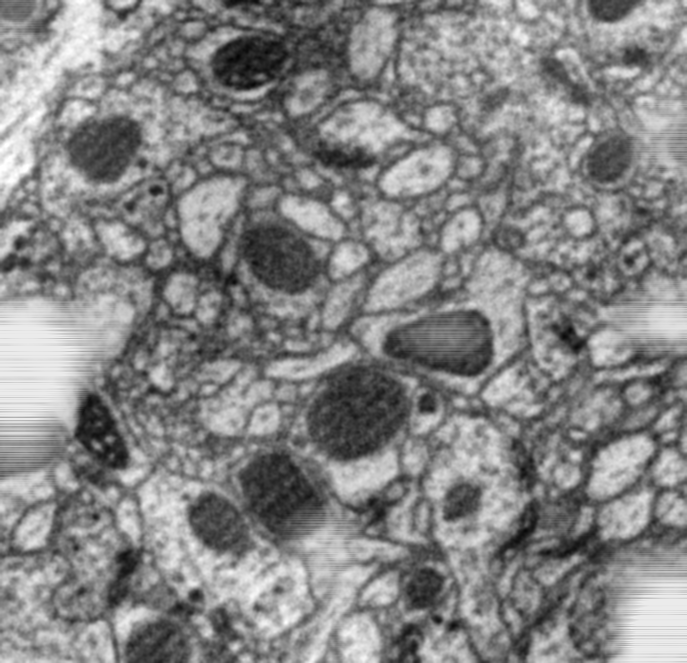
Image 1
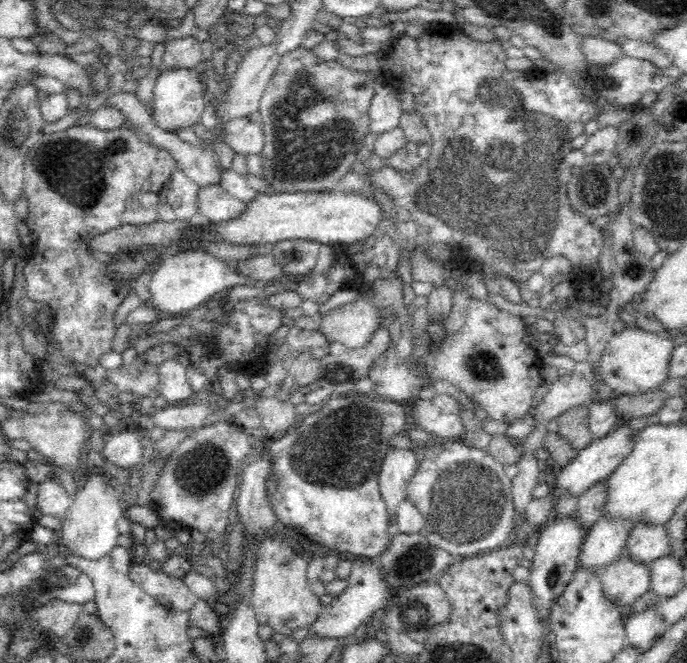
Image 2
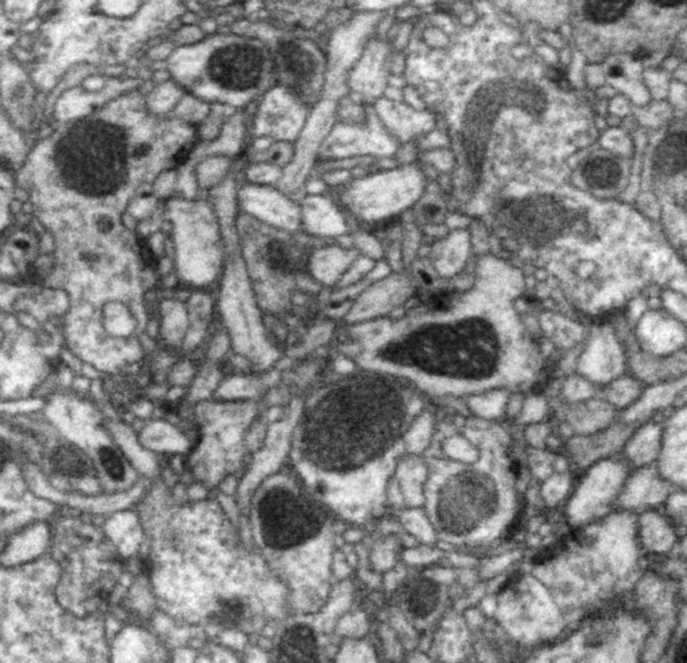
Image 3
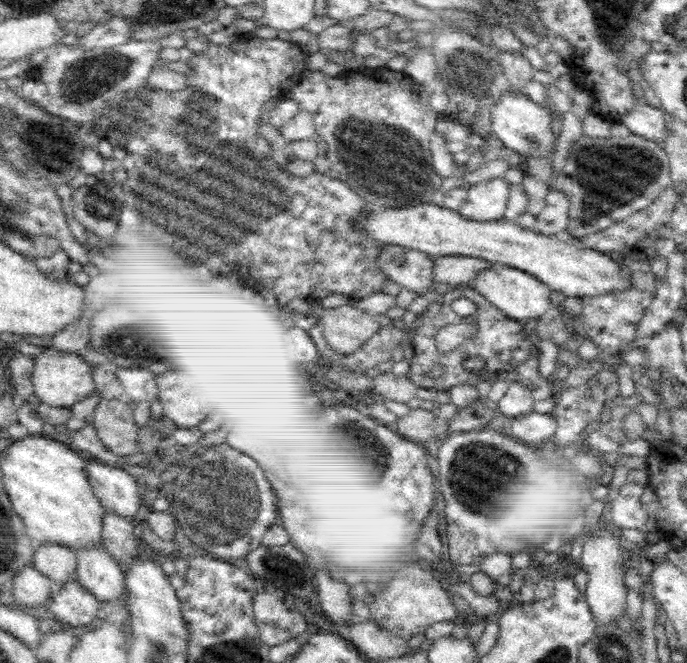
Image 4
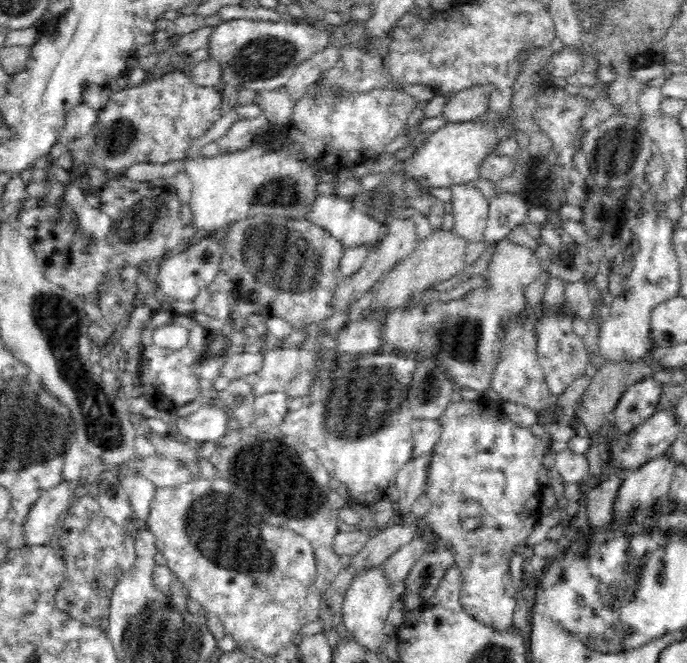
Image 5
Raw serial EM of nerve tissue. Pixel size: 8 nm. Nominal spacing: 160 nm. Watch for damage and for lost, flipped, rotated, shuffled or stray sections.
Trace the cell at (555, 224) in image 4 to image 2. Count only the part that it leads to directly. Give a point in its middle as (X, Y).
(143, 208)

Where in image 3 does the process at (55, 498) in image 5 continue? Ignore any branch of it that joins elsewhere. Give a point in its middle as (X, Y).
(29, 544)

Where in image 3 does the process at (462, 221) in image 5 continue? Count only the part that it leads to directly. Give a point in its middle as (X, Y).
(451, 255)

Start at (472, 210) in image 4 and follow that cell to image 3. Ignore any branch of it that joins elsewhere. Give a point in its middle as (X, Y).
(267, 203)

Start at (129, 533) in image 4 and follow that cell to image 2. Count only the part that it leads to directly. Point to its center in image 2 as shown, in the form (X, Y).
(592, 503)

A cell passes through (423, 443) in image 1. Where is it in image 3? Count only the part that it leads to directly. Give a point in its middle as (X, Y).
(411, 472)

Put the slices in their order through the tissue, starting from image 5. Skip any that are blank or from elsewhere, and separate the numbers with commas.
5, 1, 3, 2, 4

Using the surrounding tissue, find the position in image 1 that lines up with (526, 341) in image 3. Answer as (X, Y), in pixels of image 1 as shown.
(526, 341)

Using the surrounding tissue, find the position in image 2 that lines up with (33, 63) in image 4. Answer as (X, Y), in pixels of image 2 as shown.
(653, 63)

